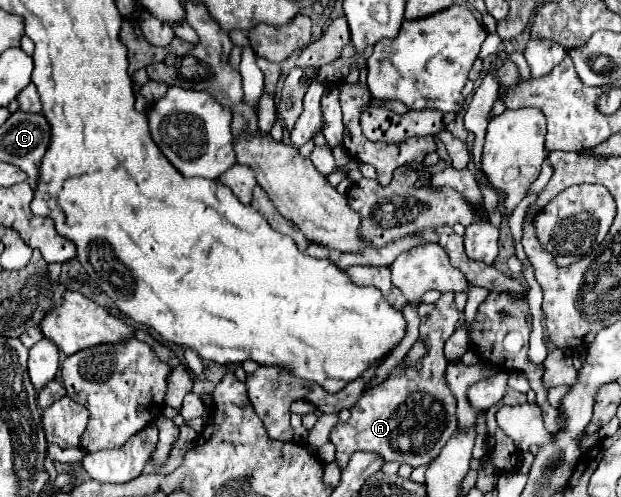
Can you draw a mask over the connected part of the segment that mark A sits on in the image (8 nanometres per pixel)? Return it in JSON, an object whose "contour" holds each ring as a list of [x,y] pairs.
{"contour":[[[443,293],[437,303],[419,305],[419,337],[425,345],[425,355],[413,367],[405,367],[405,361],[401,359],[383,383],[361,395],[351,409],[351,419],[333,427],[331,443],[337,449],[335,459],[341,469],[345,469],[355,451],[377,451],[385,461],[409,463],[413,467],[427,465],[451,439],[457,429],[457,415],[455,397],[443,381],[447,367],[443,345],[453,335],[459,321],[459,311],[453,303],[453,293]]]}

